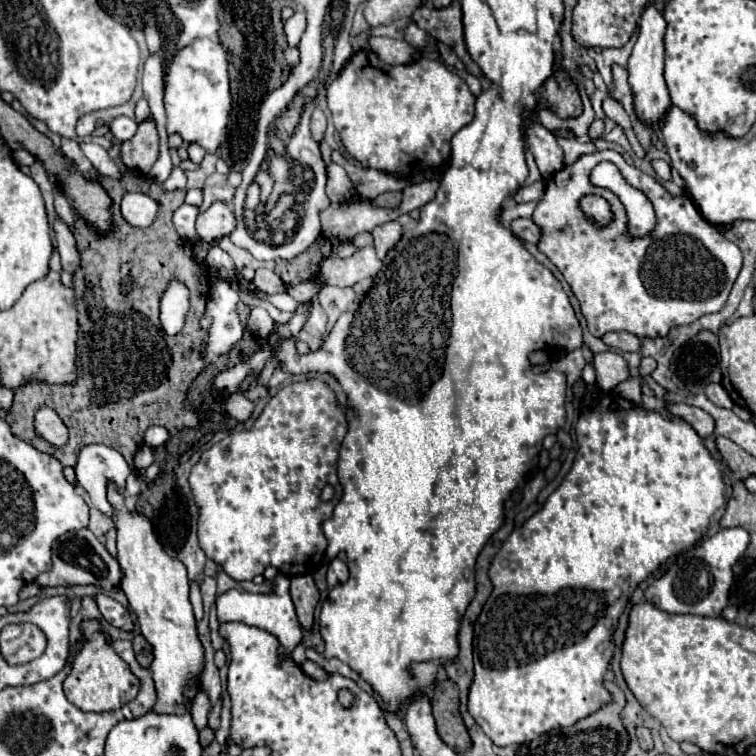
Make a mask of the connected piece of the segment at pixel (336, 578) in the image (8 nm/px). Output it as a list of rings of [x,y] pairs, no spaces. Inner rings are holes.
[[[334,558],[328,566],[328,586],[334,588],[336,584],[346,582],[346,580],[348,580],[348,566],[342,560]]]

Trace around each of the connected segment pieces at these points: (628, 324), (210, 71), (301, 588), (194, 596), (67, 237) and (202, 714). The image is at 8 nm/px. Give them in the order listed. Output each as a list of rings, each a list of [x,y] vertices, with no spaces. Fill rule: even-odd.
[[[614,150],[582,156],[578,162],[564,166],[548,178],[546,192],[532,220],[540,228],[538,250],[550,258],[570,284],[588,330],[596,338],[620,330],[640,340],[666,336],[674,326],[686,326],[704,314],[720,312],[742,268],[740,248],[706,222],[688,196],[670,196],[652,176],[626,164]],[[602,160],[616,164],[624,180],[640,188],[652,202],[658,224],[648,238],[626,238],[626,214],[620,200],[604,188],[590,184],[590,172]],[[588,194],[602,196],[610,204],[610,224],[596,226],[584,216],[580,198]]]
[[[200,38],[194,46],[178,50],[168,68],[164,86],[168,132],[176,130],[186,144],[200,144],[206,152],[214,154],[226,136],[230,104],[228,60],[222,44],[210,38]]]
[[[294,576],[290,580],[290,596],[296,606],[296,614],[302,628],[308,630],[314,622],[314,606],[318,604],[318,598],[320,598],[320,592],[312,576]]]
[[[190,582],[190,602],[192,602],[192,608],[194,608],[196,620],[200,620],[202,618],[202,594],[200,594],[198,582]]]
[[[56,220],[54,232],[56,232],[56,242],[58,242],[58,252],[62,256],[62,268],[66,272],[74,272],[80,266],[80,254],[76,248],[76,240],[62,220]]]
[[[204,692],[196,694],[194,702],[192,702],[192,722],[196,724],[198,730],[202,730],[208,722],[208,714],[210,714],[210,700]]]

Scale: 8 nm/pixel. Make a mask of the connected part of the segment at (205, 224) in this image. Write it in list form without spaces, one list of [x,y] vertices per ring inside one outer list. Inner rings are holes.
[[[214,202],[206,212],[200,212],[196,220],[196,232],[200,240],[214,242],[228,236],[236,228],[236,218],[230,206],[224,202]]]

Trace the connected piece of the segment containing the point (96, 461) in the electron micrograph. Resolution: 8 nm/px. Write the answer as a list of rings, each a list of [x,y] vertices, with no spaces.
[[[84,446],[76,464],[76,482],[90,494],[92,504],[114,518],[114,508],[106,498],[108,484],[114,482],[120,492],[126,490],[126,478],[132,474],[124,456],[110,446]]]

